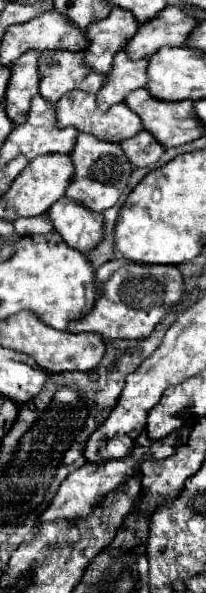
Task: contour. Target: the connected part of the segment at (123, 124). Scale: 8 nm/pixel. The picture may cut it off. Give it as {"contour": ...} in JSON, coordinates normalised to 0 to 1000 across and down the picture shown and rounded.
{"contour":[[[345,152],[335,159],[316,159],[316,165],[296,165],[296,172],[267,175],[267,192],[277,192],[286,216],[354,212],[383,223],[451,226],[481,236],[519,236],[519,239],[587,239],[694,219],[694,209],[684,209],[684,202],[665,202],[665,192],[646,192],[626,182],[607,182],[597,172],[568,179],[539,179],[519,189],[490,189],[461,175],[461,162],[422,159],[403,152]]]}

